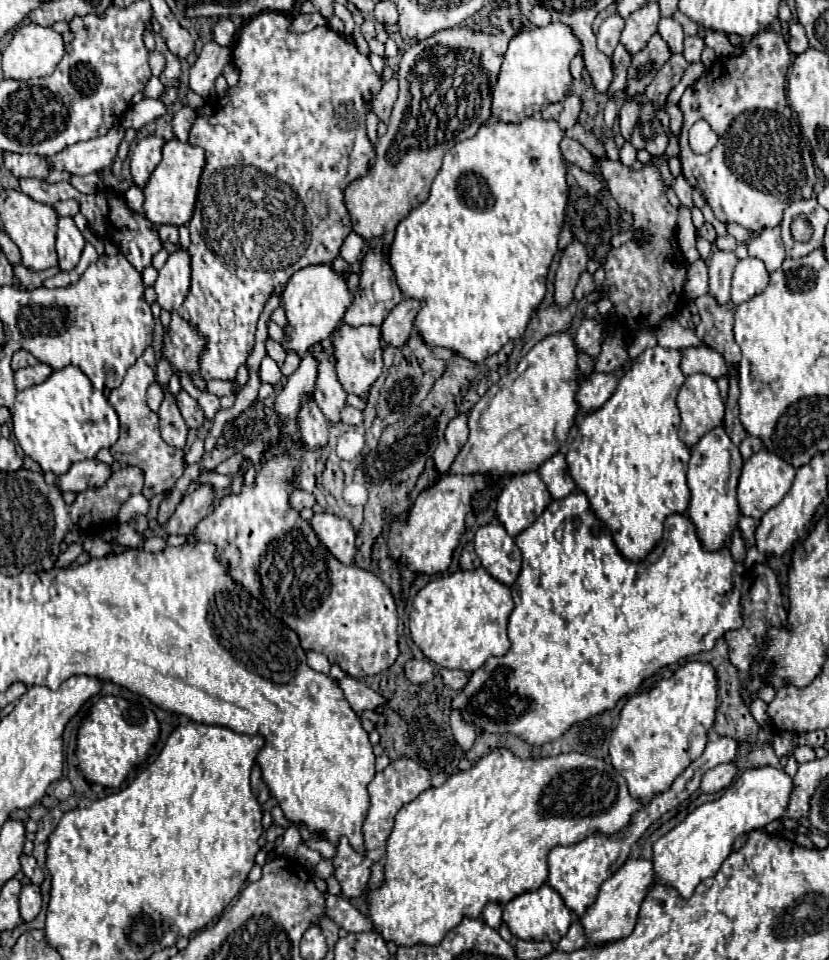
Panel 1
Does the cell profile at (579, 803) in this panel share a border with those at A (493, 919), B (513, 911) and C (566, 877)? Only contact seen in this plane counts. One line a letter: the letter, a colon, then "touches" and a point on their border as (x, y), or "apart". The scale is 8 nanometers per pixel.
A: touches (491, 901)
B: touches (525, 891)
C: touches (588, 837)

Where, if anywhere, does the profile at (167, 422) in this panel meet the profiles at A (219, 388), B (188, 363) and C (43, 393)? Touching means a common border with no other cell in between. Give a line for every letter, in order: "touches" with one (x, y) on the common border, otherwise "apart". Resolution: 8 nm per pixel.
A: apart
B: apart
C: apart

